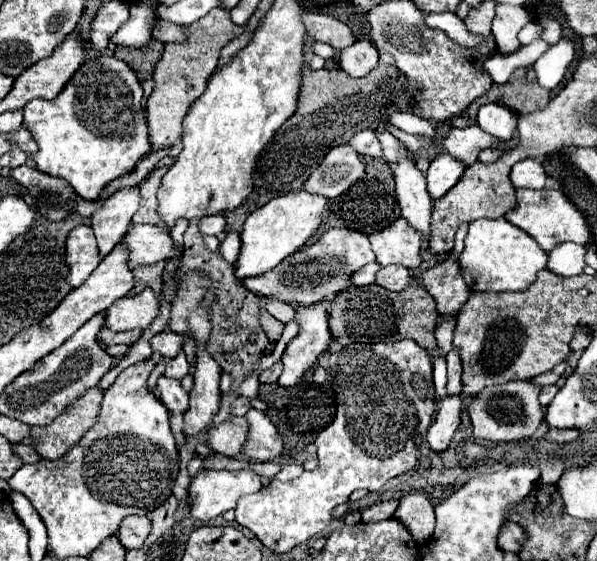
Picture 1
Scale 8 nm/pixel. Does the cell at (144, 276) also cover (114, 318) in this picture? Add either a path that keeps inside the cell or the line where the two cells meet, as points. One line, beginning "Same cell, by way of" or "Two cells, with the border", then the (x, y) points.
Two cells, with the border (129, 294), (130, 296), (141, 294), (147, 287), (152, 287), (157, 293), (161, 293)

